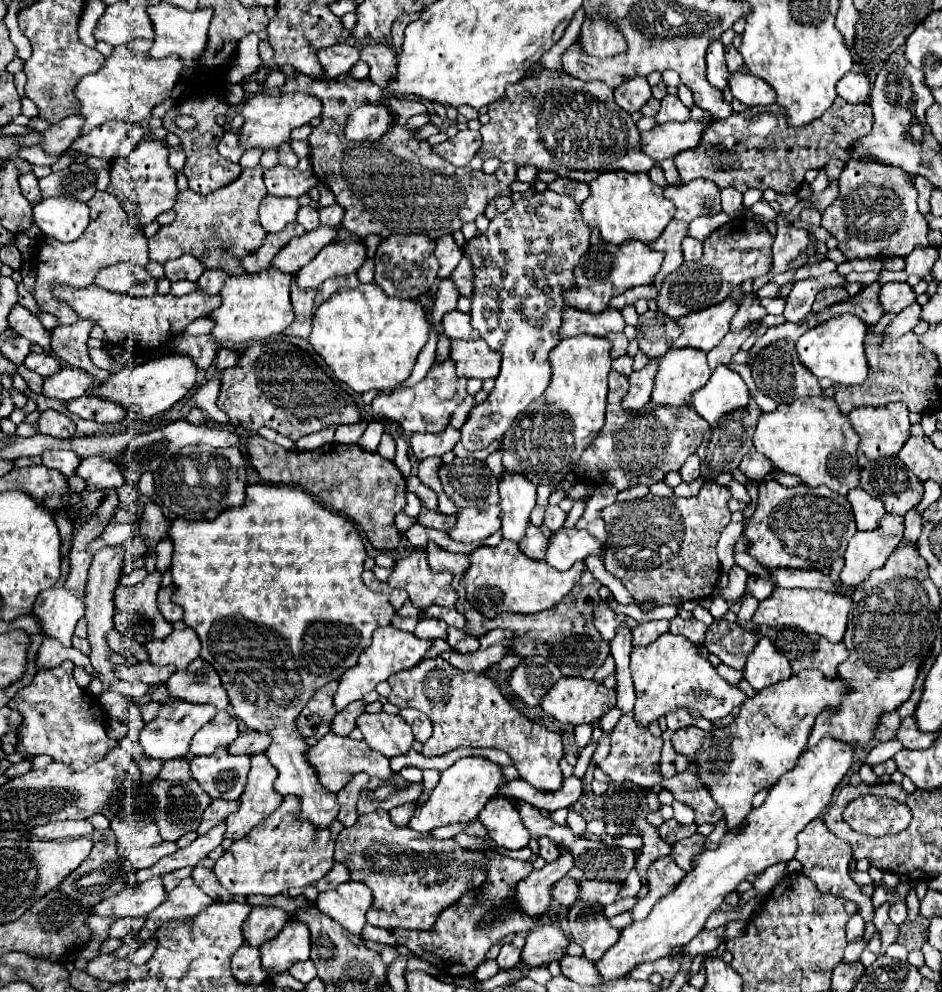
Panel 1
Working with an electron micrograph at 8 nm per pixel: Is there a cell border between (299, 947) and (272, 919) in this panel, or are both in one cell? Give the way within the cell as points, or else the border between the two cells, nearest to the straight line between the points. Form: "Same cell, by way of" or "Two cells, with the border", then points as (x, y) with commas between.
Two cells, with the border (260, 947), (261, 945), (263, 945), (263, 943), (273, 940), (279, 933), (281, 933), (283, 927), (285, 927), (285, 925), (292, 918)

